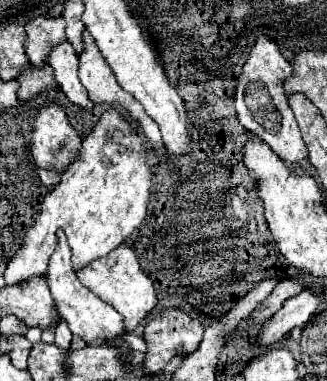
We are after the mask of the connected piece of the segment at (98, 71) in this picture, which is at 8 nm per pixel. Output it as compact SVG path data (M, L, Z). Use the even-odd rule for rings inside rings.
M84 30L82 32L84 34L84 50L82 50L82 54L80 54L80 64L78 64L78 78L80 78L80 82L82 82L82 86L88 90L88 98L92 100L92 102L108 102L108 104L116 104L116 106L124 106L128 112L130 112L130 116L134 118L134 120L138 120L140 122L140 126L142 126L142 130L144 130L144 134L146 134L146 138L158 148L158 152L162 154L162 136L160 136L160 130L158 130L158 124L142 110L142 104L132 96L132 94L126 94L120 86L118 86L118 80L114 78L114 72L110 70L110 66L106 64L106 60L102 58L102 54L100 54L100 50L98 50L98 46L94 44L94 40L92 40L92 36L88 34L88 30Z

